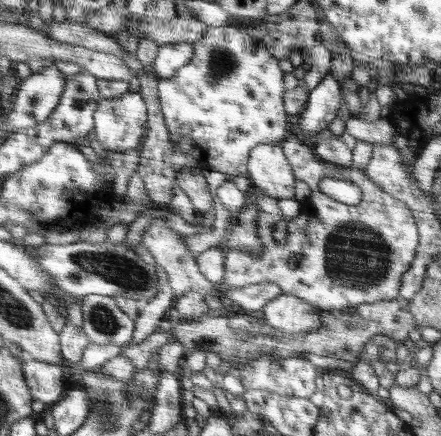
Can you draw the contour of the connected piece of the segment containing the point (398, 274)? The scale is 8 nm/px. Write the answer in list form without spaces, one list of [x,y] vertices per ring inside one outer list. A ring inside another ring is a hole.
[[[299,136],[283,140],[282,150],[292,168],[295,179],[304,180],[312,191],[310,196],[310,206],[312,206],[310,212],[312,214],[306,214],[308,222],[298,218],[298,222],[302,222],[302,224],[288,224],[288,236],[284,238],[284,244],[278,246],[273,232],[277,222],[283,218],[280,218],[280,214],[274,214],[274,208],[260,206],[257,224],[263,252],[258,256],[248,256],[235,249],[227,250],[224,260],[225,273],[221,286],[244,288],[244,286],[264,281],[274,282],[283,293],[298,296],[302,301],[308,302],[322,311],[334,308],[343,310],[348,306],[371,304],[399,297],[398,290],[402,284],[402,274],[410,268],[410,262],[414,260],[419,246],[419,231],[410,208],[403,201],[393,198],[375,186],[362,169],[336,165],[319,159],[314,153],[313,147],[304,143]],[[324,178],[348,180],[356,184],[363,195],[362,201],[356,205],[348,205],[323,194],[318,183]]]

